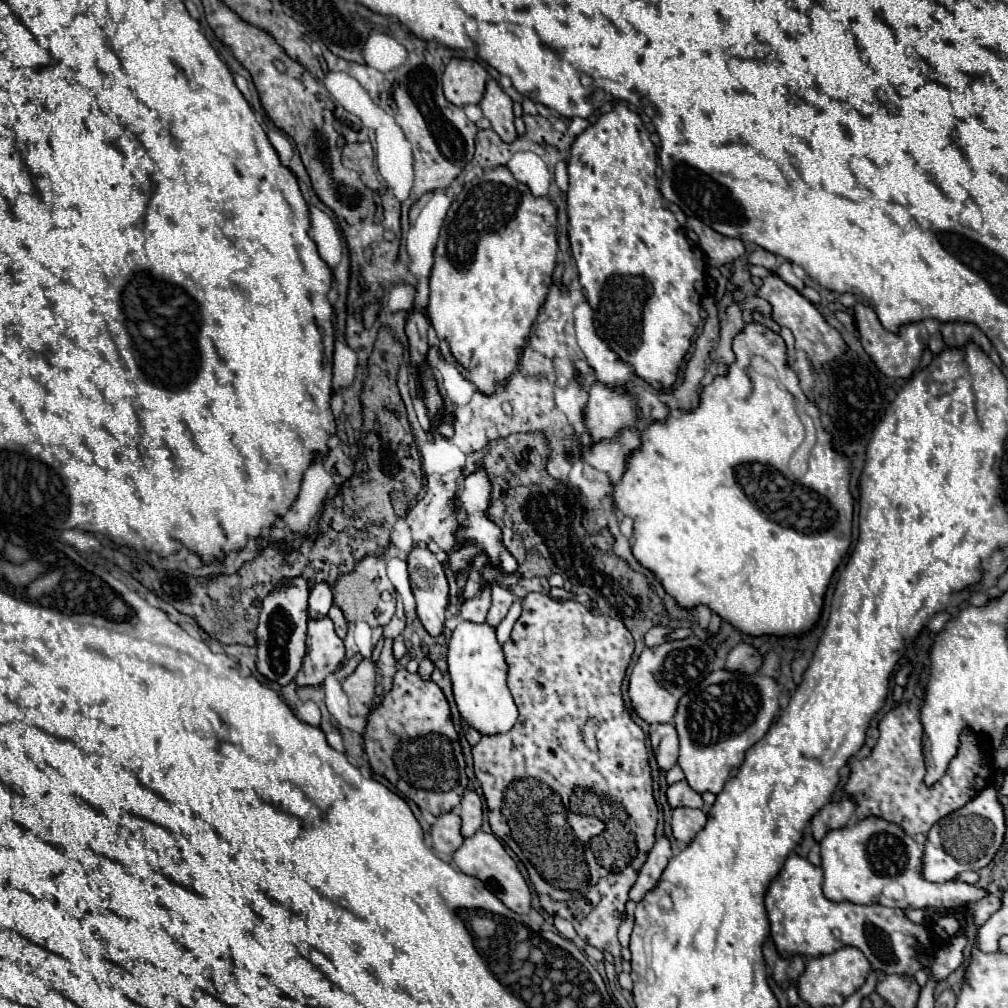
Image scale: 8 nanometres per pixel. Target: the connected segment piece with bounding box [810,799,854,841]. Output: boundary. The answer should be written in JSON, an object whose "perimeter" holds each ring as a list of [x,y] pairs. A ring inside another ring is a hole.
{"perimeter":[[[848,799],[824,805],[810,821],[814,841],[822,841],[822,837],[832,829],[846,827],[850,823],[852,815],[854,815],[854,803]]]}

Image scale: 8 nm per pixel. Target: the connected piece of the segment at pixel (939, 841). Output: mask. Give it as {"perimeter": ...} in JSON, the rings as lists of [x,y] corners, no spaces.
{"perimeter":[[[988,785],[980,795],[970,799],[966,807],[952,811],[944,819],[936,821],[928,831],[922,855],[922,877],[932,883],[946,883],[952,881],[960,871],[968,869],[982,869],[986,867],[1004,839],[1004,813],[1002,805],[998,803],[996,787]]]}

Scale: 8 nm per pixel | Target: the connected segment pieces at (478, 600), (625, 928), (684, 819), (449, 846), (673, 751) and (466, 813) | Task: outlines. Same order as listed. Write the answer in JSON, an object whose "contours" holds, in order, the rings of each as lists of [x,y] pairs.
{"contours":[[[[484,589],[474,599],[462,603],[460,615],[462,615],[462,619],[472,621],[472,623],[484,623],[488,609],[490,609],[490,589]]],[[[628,901],[626,903],[626,919],[620,923],[620,929],[618,929],[618,939],[624,947],[630,941],[630,933],[632,933],[632,925],[634,925],[634,909],[636,909],[636,903]]],[[[678,807],[672,811],[672,833],[676,841],[686,847],[698,831],[704,829],[704,823],[708,821],[706,813],[702,809],[690,809],[690,807]]],[[[444,813],[436,817],[436,823],[432,825],[432,849],[436,853],[452,855],[460,845],[464,837],[460,835],[460,817],[456,813]]],[[[670,723],[656,725],[656,729],[650,731],[650,743],[652,743],[654,757],[658,761],[658,767],[662,771],[672,769],[678,759],[678,735],[674,725]]],[[[464,791],[462,797],[462,835],[472,837],[482,825],[482,801],[476,791]]]]}

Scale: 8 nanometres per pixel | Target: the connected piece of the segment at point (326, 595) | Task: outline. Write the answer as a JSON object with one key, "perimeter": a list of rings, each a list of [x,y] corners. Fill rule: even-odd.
{"perimeter":[[[318,583],[308,597],[308,617],[324,619],[332,607],[332,589],[326,583]]]}

